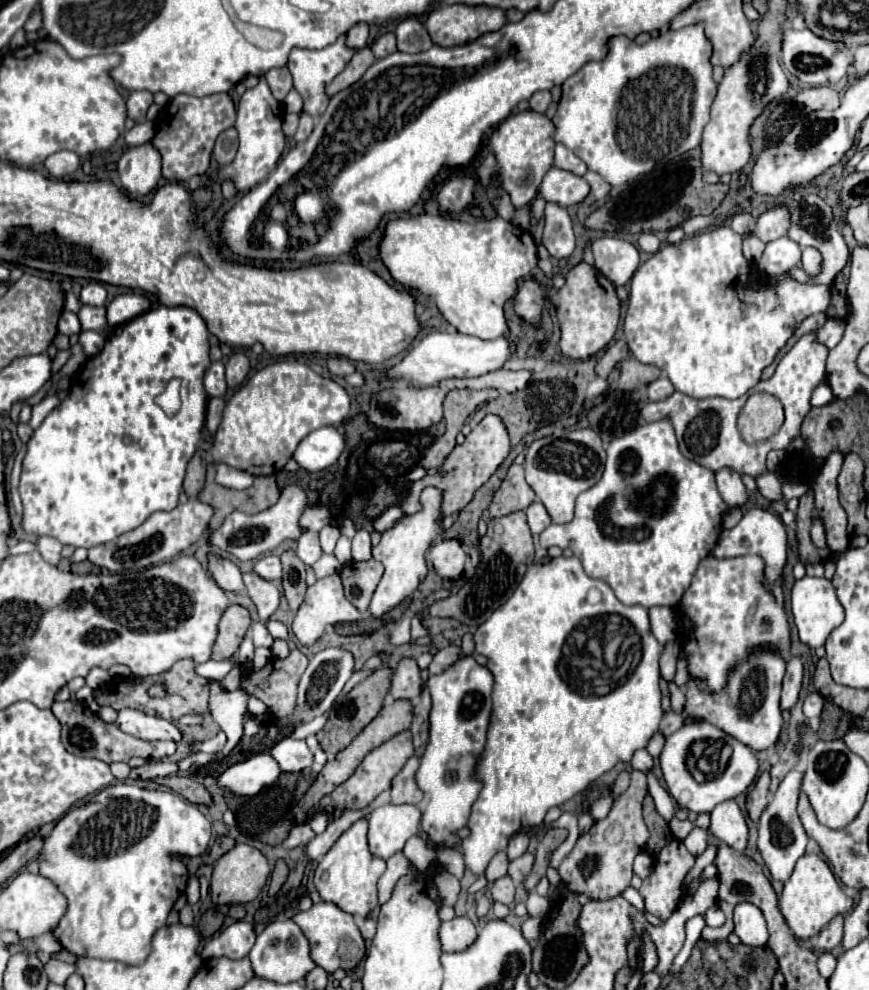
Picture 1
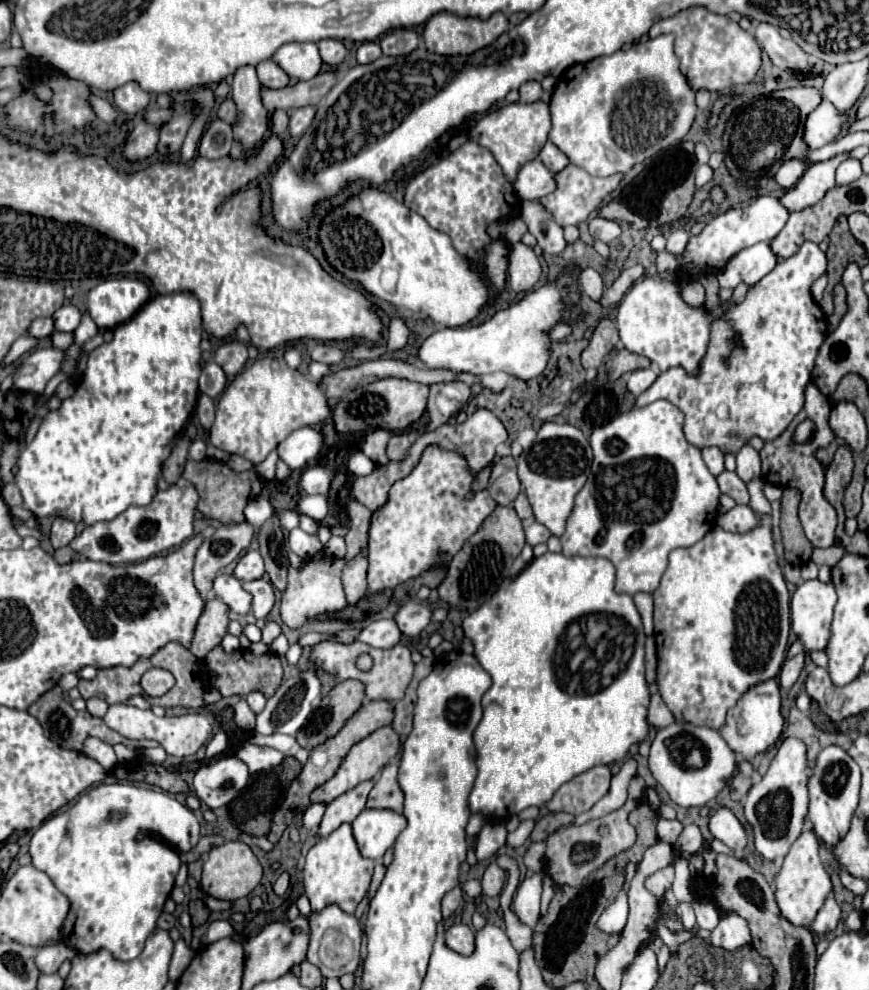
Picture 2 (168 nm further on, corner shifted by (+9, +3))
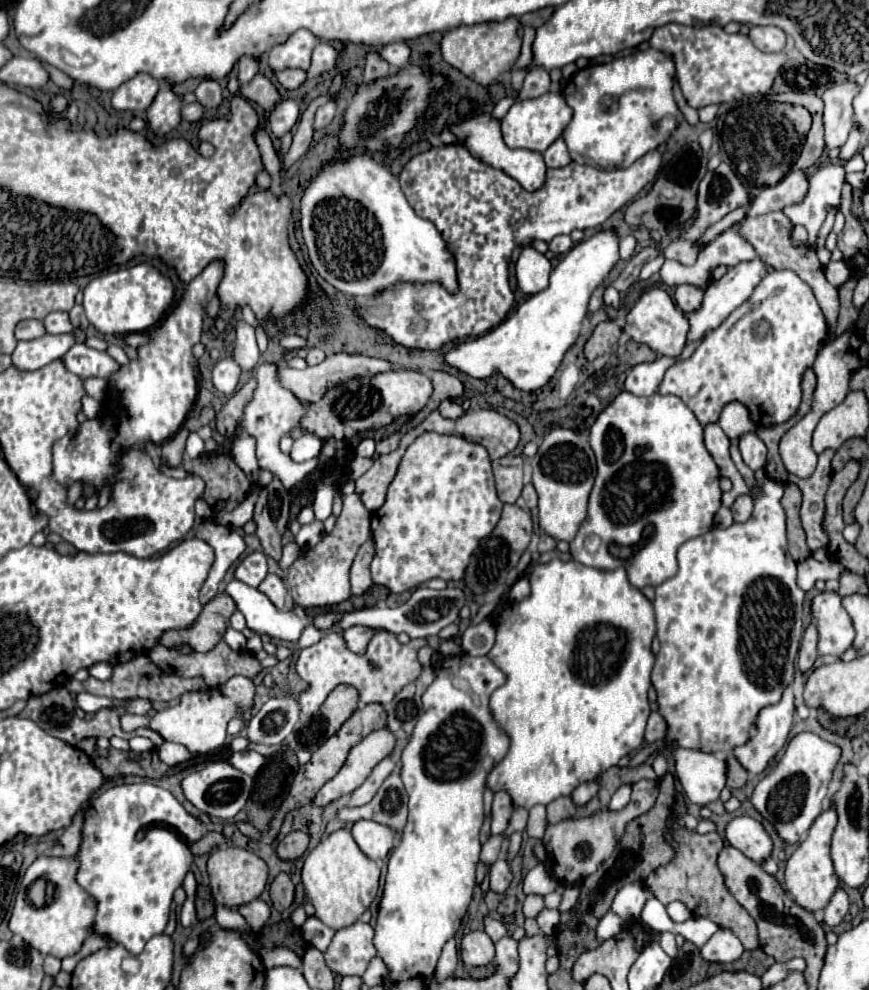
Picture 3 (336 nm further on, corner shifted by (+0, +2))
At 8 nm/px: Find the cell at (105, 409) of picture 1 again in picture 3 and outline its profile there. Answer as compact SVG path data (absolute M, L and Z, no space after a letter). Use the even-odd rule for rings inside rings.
M212 260L188 284L180 304L174 306L166 318L148 332L152 342L138 348L138 360L130 360L108 378L112 388L118 390L122 412L116 416L82 422L76 446L70 446L68 438L54 444L54 478L58 482L72 486L76 480L82 480L84 484L92 484L98 492L104 482L114 484L116 460L122 452L130 448L144 448L146 442L162 444L180 428L198 394L198 364L192 358L192 346L200 342L206 306L216 294L222 274L224 260Z

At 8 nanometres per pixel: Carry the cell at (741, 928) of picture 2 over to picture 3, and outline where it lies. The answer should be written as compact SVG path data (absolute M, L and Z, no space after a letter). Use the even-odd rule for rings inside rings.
M718 930L702 948L700 954L706 962L718 962L718 964L728 964L734 962L742 956L744 948L740 940L728 932L728 930Z

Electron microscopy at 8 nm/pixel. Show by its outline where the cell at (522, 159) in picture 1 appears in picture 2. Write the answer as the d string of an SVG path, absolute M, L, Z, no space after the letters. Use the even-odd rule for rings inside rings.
M543 101L511 103L505 107L499 107L497 111L487 113L468 133L454 136L447 148L452 152L467 141L477 141L479 145L487 147L493 153L505 177L513 183L517 179L519 169L539 155L539 151L543 149L543 143L547 141L549 129L551 129L551 115L549 115L549 107Z

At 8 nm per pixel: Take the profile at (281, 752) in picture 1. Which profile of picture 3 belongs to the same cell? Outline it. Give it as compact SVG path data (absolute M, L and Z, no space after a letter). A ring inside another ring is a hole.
M242 750L242 752L236 752L228 758L228 762L238 768L240 772L248 774L248 776L256 776L256 772L260 770L260 766L266 762L264 756L260 756L258 752L254 750Z

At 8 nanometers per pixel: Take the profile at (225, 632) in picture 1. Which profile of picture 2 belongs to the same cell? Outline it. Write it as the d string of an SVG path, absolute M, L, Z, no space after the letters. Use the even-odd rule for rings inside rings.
M221 599L207 601L205 611L197 623L191 653L197 659L205 659L209 651L213 651L229 627L229 607Z

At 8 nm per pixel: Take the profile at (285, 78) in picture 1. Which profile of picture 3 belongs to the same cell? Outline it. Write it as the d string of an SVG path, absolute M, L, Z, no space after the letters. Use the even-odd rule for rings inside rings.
M280 70L276 72L276 80L286 90L296 90L306 80L306 70Z

